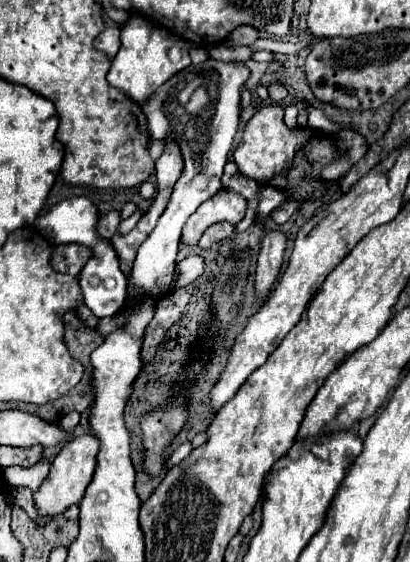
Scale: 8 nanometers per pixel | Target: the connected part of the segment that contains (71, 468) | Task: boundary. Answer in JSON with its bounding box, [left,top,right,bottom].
[34,433,100,517]

